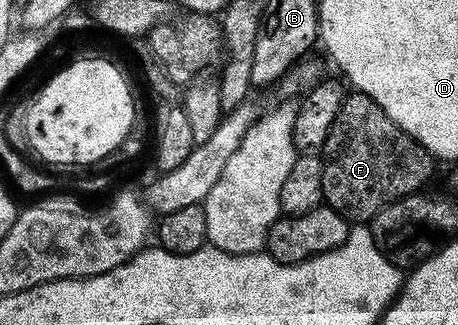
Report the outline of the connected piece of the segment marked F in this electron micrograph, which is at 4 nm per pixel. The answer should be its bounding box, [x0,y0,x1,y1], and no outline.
[321,91,437,224]

